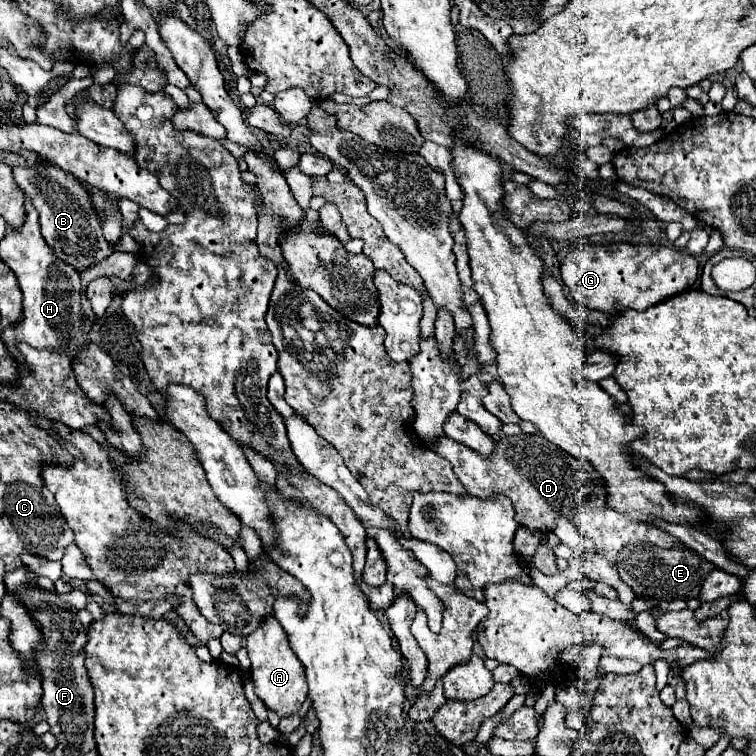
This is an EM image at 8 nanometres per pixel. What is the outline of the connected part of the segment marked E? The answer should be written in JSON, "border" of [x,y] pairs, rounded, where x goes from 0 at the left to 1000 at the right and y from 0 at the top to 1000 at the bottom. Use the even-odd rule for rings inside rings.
{"border":[[[862,718],[828,721],[820,729],[820,737],[815,745],[815,755],[820,766],[836,779],[841,776],[839,779],[841,784],[857,787],[862,792],[868,790],[889,790],[889,792],[892,790],[923,790],[926,776],[942,753],[944,753],[942,745],[937,745],[937,739],[931,739],[915,726],[902,726],[902,724],[876,726]]]}

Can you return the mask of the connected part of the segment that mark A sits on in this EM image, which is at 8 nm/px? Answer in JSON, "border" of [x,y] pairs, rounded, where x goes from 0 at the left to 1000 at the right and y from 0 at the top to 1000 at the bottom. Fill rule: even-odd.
{"border":[[[360,813],[349,819],[349,824],[344,824],[344,829],[333,840],[325,843],[325,858],[333,874],[331,888],[339,919],[352,930],[354,938],[362,938],[370,948],[392,943],[407,919],[407,903],[402,903],[402,882],[397,882],[397,872],[386,866],[381,843]]]}

